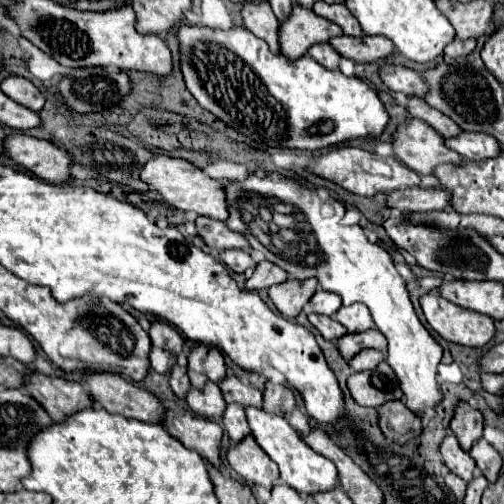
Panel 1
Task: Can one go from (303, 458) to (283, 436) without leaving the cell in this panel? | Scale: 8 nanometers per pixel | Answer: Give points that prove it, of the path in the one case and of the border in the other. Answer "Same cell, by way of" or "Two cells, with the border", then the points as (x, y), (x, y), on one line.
Same cell, by way of (304, 457)

